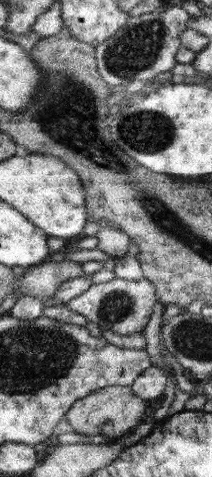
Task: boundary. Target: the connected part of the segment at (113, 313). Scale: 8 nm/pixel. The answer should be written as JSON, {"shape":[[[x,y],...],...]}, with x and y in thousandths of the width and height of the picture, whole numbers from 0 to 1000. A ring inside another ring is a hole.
{"shape":[[[552,581],[500,593],[443,595],[387,621],[316,633],[349,654],[377,654],[425,675],[448,675],[476,692],[538,692],[575,704],[623,704],[623,700],[675,696],[670,692],[717,667],[736,637],[745,637],[745,621],[736,621],[736,600],[722,591],[689,583],[613,589]]]}

